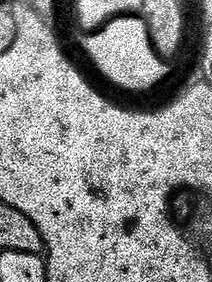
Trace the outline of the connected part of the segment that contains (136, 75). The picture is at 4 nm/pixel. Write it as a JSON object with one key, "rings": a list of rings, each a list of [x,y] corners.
{"rings":[[[135,17],[112,19],[99,31],[85,34],[84,51],[88,59],[113,83],[124,91],[152,91],[168,75],[169,60],[154,49],[146,24]]]}

